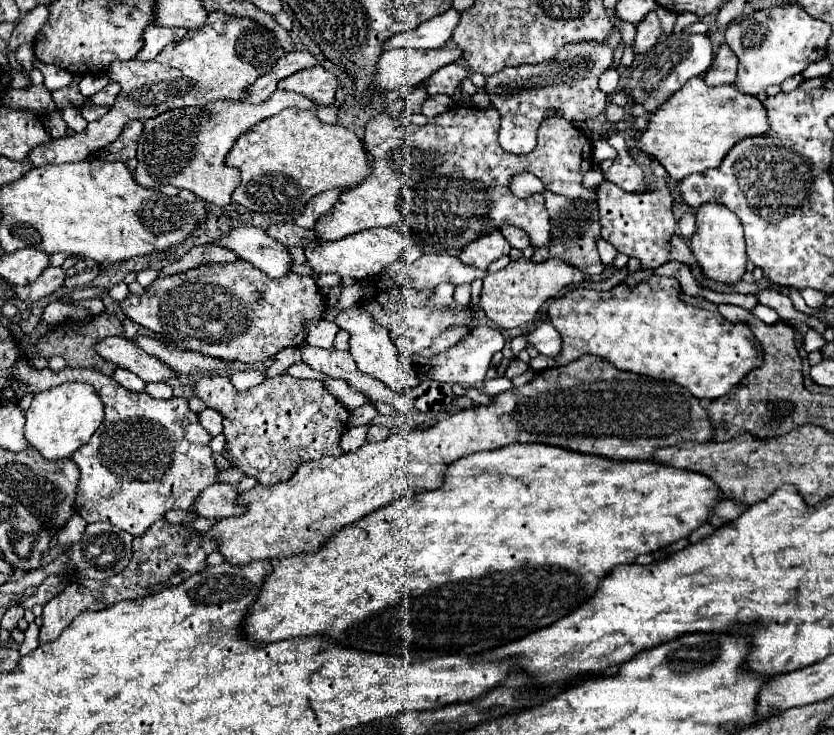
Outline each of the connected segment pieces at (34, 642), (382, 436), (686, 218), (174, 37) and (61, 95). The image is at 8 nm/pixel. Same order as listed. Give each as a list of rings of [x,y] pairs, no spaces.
[[[30,624],[28,630],[26,630],[26,640],[20,644],[20,654],[30,654],[38,648],[38,626],[36,624]]]
[[[370,426],[370,430],[368,430],[368,440],[370,440],[370,442],[386,440],[386,438],[390,436],[390,432],[392,432],[392,428],[388,428],[388,426]]]
[[[684,212],[678,222],[678,236],[686,240],[692,234],[694,234],[694,212]]]
[[[146,26],[144,30],[144,48],[138,52],[138,60],[150,60],[162,52],[170,42],[178,42],[188,34],[186,28],[164,28],[164,26]]]
[[[74,76],[74,80],[72,80],[72,84],[68,84],[68,86],[64,86],[62,90],[54,90],[52,92],[52,98],[54,98],[54,102],[58,104],[58,108],[62,108],[62,106],[76,106],[76,108],[80,108],[82,104],[84,104],[84,96],[80,94],[80,90],[78,90],[78,76]]]

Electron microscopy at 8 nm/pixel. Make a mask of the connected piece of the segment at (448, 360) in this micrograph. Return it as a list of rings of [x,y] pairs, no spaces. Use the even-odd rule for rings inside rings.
[[[480,326],[480,328],[472,328],[470,334],[458,342],[456,346],[452,346],[450,350],[444,350],[442,354],[436,354],[432,360],[426,362],[428,370],[420,372],[418,378],[420,380],[438,380],[438,382],[450,382],[450,384],[466,384],[466,386],[474,386],[478,382],[484,380],[492,356],[496,352],[500,352],[504,348],[504,336],[500,330],[496,328],[488,328],[488,326]]]

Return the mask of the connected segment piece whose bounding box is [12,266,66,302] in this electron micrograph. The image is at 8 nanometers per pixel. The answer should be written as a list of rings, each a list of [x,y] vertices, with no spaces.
[[[50,266],[32,284],[12,286],[12,292],[14,292],[14,298],[18,298],[18,300],[36,302],[36,300],[42,300],[44,296],[56,292],[64,284],[64,278],[66,278],[66,274],[62,268]]]

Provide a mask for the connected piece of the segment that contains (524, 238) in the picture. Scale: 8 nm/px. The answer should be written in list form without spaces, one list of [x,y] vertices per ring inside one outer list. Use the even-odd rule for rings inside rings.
[[[506,224],[500,228],[500,232],[504,234],[504,238],[510,242],[512,248],[518,248],[518,250],[524,250],[526,246],[530,246],[530,236],[518,228],[518,226],[512,226],[512,224]]]

